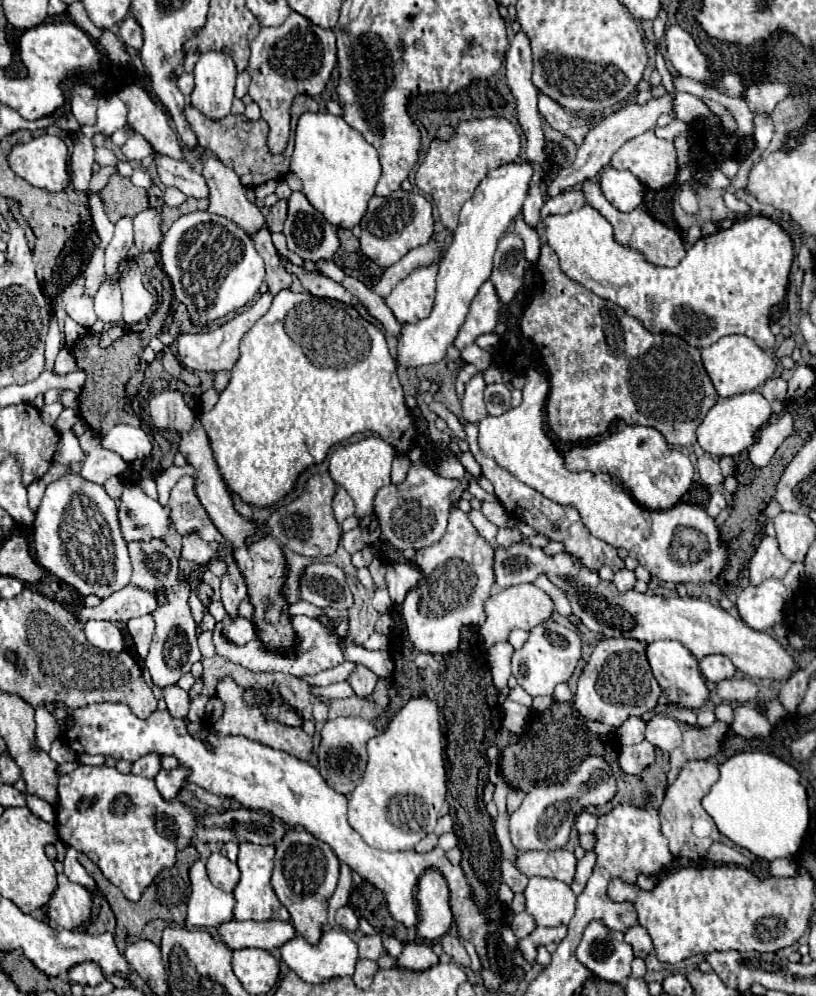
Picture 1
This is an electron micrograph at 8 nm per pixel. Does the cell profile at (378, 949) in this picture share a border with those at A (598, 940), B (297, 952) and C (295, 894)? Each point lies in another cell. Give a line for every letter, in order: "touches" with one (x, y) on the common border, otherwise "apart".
A: apart
B: touches (357, 949)
C: apart

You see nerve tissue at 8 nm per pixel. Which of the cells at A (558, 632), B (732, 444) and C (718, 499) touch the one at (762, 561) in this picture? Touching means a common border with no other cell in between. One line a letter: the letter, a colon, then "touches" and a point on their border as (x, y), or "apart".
A: apart
B: apart
C: apart

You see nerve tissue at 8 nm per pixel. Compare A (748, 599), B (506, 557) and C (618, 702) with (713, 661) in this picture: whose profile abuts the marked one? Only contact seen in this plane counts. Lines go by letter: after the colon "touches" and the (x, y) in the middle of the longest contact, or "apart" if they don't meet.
A: apart
B: touches (721, 654)
C: apart

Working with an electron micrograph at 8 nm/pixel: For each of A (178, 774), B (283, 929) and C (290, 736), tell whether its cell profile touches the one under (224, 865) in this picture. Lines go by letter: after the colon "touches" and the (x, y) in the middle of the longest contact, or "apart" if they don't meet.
A: apart
B: apart
C: apart

